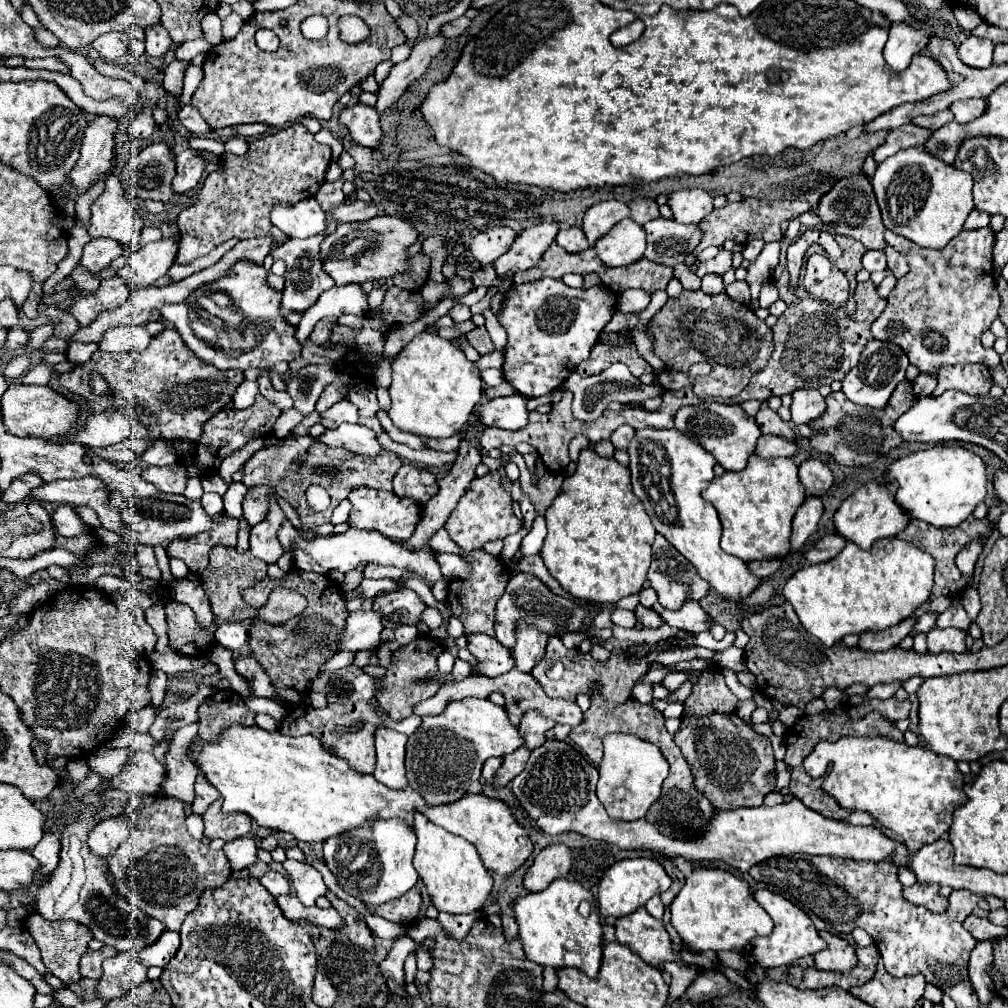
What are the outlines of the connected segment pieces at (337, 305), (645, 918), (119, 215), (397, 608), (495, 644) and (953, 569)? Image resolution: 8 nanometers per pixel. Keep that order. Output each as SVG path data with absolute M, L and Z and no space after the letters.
M345 284L345 286L333 286L331 290L323 292L319 296L315 308L309 308L295 332L295 338L305 344L309 338L313 326L325 318L325 316L343 316L343 314L357 314L365 316L369 312L369 302L367 302L367 292L363 290L361 284Z
M645 908L635 910L633 914L627 914L615 922L615 938L621 944L629 944L635 954L639 954L645 962L651 966L657 966L663 970L663 962L677 962L681 966L693 966L685 964L681 956L673 950L673 942L665 926L655 920Z
M117 176L105 180L103 194L91 204L91 228L93 238L113 238L123 246L135 246L141 236L143 218L125 198L121 182Z
M401 590L379 596L373 608L383 612L383 620L387 620L385 628L399 628L403 624L417 626L427 604L413 590Z
M471 634L467 648L479 660L479 674L495 678L495 676L501 676L513 668L511 650L505 648L495 636Z
M969 516L967 520L963 520L963 522L961 522L959 526L955 526L955 528L933 528L931 524L923 522L923 520L913 520L913 522L905 528L905 532L901 532L899 538L901 538L901 540L907 540L907 542L911 542L911 544L915 544L917 548L929 552L929 554L935 558L935 586L933 586L935 590L933 590L933 592L941 592L941 594L947 594L947 596L955 596L959 590L963 590L963 588L967 586L967 578L963 578L961 572L959 572L957 566L955 566L955 556L957 556L957 552L959 552L965 544L969 544L971 540L979 538L981 534L989 536L989 532L991 532L991 526L989 526L987 520L977 520L975 516Z

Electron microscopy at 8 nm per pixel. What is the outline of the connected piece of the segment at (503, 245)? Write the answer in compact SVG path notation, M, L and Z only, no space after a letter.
M487 228L475 236L475 240L469 246L469 252L481 264L491 264L503 252L509 250L513 240L515 240L515 232L511 228Z

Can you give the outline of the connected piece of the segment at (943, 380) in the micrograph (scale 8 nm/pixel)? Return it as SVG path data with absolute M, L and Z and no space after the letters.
M957 364L939 368L939 384L933 390L933 396L941 396L945 390L961 390L971 396L987 396L993 386L993 378L985 364Z

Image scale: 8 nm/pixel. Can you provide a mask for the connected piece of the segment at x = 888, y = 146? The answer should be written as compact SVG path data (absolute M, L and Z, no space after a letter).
M903 124L903 128L895 128L887 134L887 140L885 144L881 144L877 150L875 150L875 162L881 164L885 158L897 154L899 150L905 150L905 148L911 148L911 146L919 146L923 144L923 140L927 140L931 132L927 128L921 128L921 126L915 126L915 124Z

